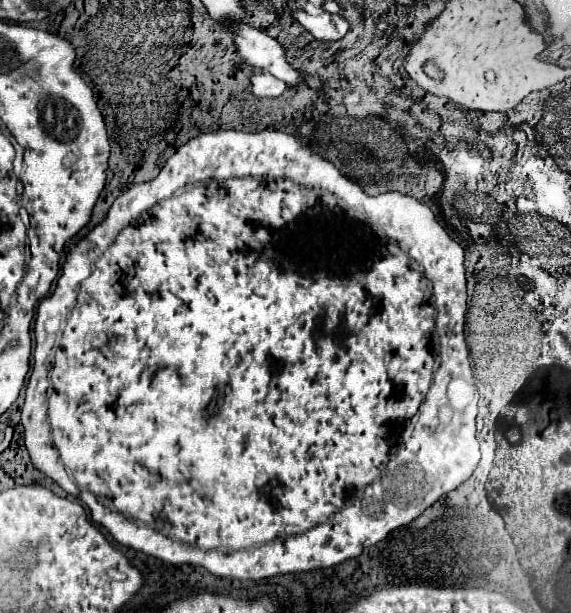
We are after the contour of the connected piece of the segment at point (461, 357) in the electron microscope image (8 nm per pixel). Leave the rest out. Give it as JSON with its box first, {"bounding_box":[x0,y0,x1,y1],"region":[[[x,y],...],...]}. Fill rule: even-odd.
{"bounding_box":[21,130,481,580],"region":[[[223,130],[223,132],[207,132],[207,134],[201,134],[201,136],[197,136],[197,138],[193,138],[193,140],[189,140],[189,142],[187,142],[187,144],[183,144],[183,146],[181,146],[181,148],[179,148],[179,150],[177,150],[177,152],[175,152],[175,154],[173,154],[173,156],[171,156],[171,158],[169,158],[169,160],[167,160],[167,164],[165,164],[165,166],[163,166],[163,170],[161,170],[161,172],[159,172],[159,176],[157,176],[157,178],[153,178],[153,180],[149,180],[149,182],[141,182],[141,184],[135,184],[135,186],[131,186],[131,188],[129,188],[129,190],[127,190],[127,192],[123,192],[123,194],[121,194],[121,196],[119,196],[119,198],[117,198],[117,200],[115,200],[115,202],[113,202],[113,206],[111,206],[111,208],[109,208],[109,212],[107,212],[107,216],[105,216],[105,218],[103,218],[103,220],[101,220],[101,222],[99,222],[99,224],[97,224],[97,226],[95,226],[95,228],[93,228],[93,230],[91,230],[91,232],[89,232],[89,234],[87,234],[87,236],[85,236],[85,238],[81,238],[81,240],[77,240],[77,242],[75,242],[75,244],[71,244],[71,246],[69,246],[69,252],[67,252],[67,256],[65,256],[65,262],[63,262],[63,268],[61,268],[61,276],[59,276],[59,280],[57,280],[57,286],[55,286],[55,294],[53,294],[53,296],[49,296],[49,298],[43,298],[43,300],[41,300],[41,302],[39,302],[39,306],[37,306],[37,316],[35,316],[35,328],[33,328],[33,332],[35,332],[35,350],[33,350],[33,356],[35,356],[35,366],[33,366],[33,372],[31,372],[31,378],[29,378],[29,386],[27,386],[27,396],[25,396],[25,404],[23,404],[23,410],[21,410],[21,424],[23,424],[23,428],[25,428],[25,432],[23,432],[23,434],[25,434],[25,436],[23,436],[23,440],[25,440],[25,448],[27,448],[27,450],[29,450],[29,456],[31,456],[31,462],[33,462],[33,466],[35,466],[35,468],[37,468],[37,470],[41,470],[41,472],[43,472],[43,474],[45,474],[45,476],[49,476],[49,478],[53,478],[53,480],[55,480],[55,482],[57,482],[57,484],[59,484],[59,486],[61,486],[61,488],[63,488],[63,490],[65,490],[65,492],[67,492],[67,494],[71,494],[71,496],[75,496],[75,498],[79,498],[79,500],[81,500],[81,502],[85,502],[85,504],[87,504],[87,508],[89,508],[89,510],[91,510],[91,520],[93,520],[93,522],[95,522],[95,524],[99,524],[99,526],[103,526],[103,528],[107,528],[107,532],[109,532],[109,534],[111,534],[111,536],[113,536],[113,538],[115,538],[115,540],[117,540],[117,542],[119,542],[119,544],[123,544],[123,546],[129,546],[129,548],[133,548],[133,550],[135,550],[135,551],[137,551],[137,552],[139,552],[139,551],[140,551],[140,552],[143,552],[143,553],[145,553],[145,554],[146,554],[146,555],[148,555],[148,556],[152,556],[152,557],[153,557],[153,558],[159,558],[159,560],[163,560],[163,562],[167,562],[167,564],[175,564],[175,566],[179,566],[179,564],[191,564],[191,566],[201,566],[201,568],[207,568],[207,570],[209,570],[209,572],[211,572],[211,574],[215,574],[215,576],[223,576],[223,578],[237,578],[237,580],[263,580],[263,578],[271,578],[271,576],[277,576],[277,574],[291,574],[291,572],[305,572],[305,570],[313,570],[313,568],[329,568],[329,566],[335,566],[335,564],[339,564],[339,562],[345,562],[345,560],[349,560],[349,558],[355,558],[355,556],[359,556],[359,554],[361,554],[361,552],[363,552],[363,550],[365,550],[365,548],[369,548],[369,546],[373,546],[373,544],[377,544],[377,542],[379,542],[379,540],[383,540],[383,538],[385,538],[385,536],[387,536],[387,534],[389,534],[389,532],[393,532],[393,530],[395,530],[395,528],[399,528],[399,526],[405,526],[405,524],[409,524],[409,522],[411,522],[411,520],[415,520],[415,518],[417,518],[417,516],[419,516],[419,514],[421,514],[421,512],[423,512],[423,510],[425,510],[425,508],[429,508],[429,506],[431,506],[431,504],[433,504],[433,502],[435,502],[435,500],[439,500],[439,498],[441,498],[441,496],[443,496],[443,494],[447,494],[447,492],[451,492],[451,490],[455,490],[455,488],[457,488],[457,486],[459,486],[459,484],[463,484],[463,482],[465,482],[465,480],[467,480],[467,478],[469,478],[469,476],[471,476],[471,474],[473,474],[473,470],[475,470],[475,466],[477,466],[477,464],[479,464],[479,460],[481,460],[481,452],[479,452],[479,442],[477,442],[477,438],[475,438],[475,436],[473,436],[473,432],[475,432],[475,424],[471,424],[471,420],[473,420],[473,418],[475,418],[475,410],[471,410],[471,408],[475,408],[475,404],[471,404],[471,406],[469,406],[469,410],[465,410],[465,412],[459,412],[459,414],[461,414],[461,422],[459,422],[459,420],[457,420],[457,416],[459,416],[459,414],[455,414],[455,416],[453,416],[453,420],[451,420],[451,422],[449,422],[449,424],[447,424],[447,426],[445,426],[445,428],[443,428],[443,430],[439,430],[439,428],[437,428],[437,424],[439,424],[439,416],[437,416],[437,410],[439,410],[439,406],[443,406],[443,404],[445,404],[445,400],[447,400],[447,384],[449,384],[449,382],[451,382],[451,380],[453,380],[453,378],[465,378],[465,380],[467,380],[467,382],[471,382],[471,380],[473,380],[473,372],[471,372],[471,364],[469,364],[469,350],[467,350],[467,340],[465,340],[465,333],[463,333],[463,332],[465,332],[465,324],[467,324],[467,288],[466,288],[466,278],[465,278],[465,267],[464,267],[464,259],[465,259],[465,258],[464,258],[464,254],[463,254],[463,248],[461,248],[461,246],[459,246],[459,244],[457,244],[457,242],[453,242],[453,240],[451,240],[451,238],[449,238],[449,236],[447,236],[447,232],[445,232],[445,230],[443,230],[443,228],[441,228],[441,226],[439,226],[439,222],[437,222],[437,220],[435,220],[435,216],[433,216],[433,212],[431,212],[431,208],[429,208],[429,206],[425,206],[425,204],[423,204],[423,202],[419,202],[419,200],[415,200],[415,198],[411,198],[411,196],[405,196],[405,194],[401,194],[401,192],[385,192],[385,194],[379,194],[379,196],[375,196],[375,198],[373,198],[373,196],[367,196],[367,194],[365,194],[365,192],[363,192],[363,190],[361,190],[361,188],[359,188],[359,186],[357,186],[357,184],[353,184],[353,182],[351,182],[351,180],[347,180],[347,178],[345,178],[345,176],[341,176],[341,174],[339,174],[339,170],[337,170],[337,168],[335,168],[335,166],[333,166],[333,164],[331,164],[331,162],[327,162],[327,160],[323,160],[323,158],[321,158],[321,156],[317,156],[317,154],[313,154],[313,152],[309,152],[309,150],[307,150],[307,148],[303,148],[303,146],[301,146],[301,144],[299,144],[299,140],[297,140],[297,138],[295,138],[295,136],[291,136],[291,134],[285,134],[285,132],[277,132],[277,130],[263,130],[263,132],[257,132],[257,134],[247,134],[247,132],[237,132],[237,130]],[[429,286],[433,286],[433,302],[429,302]],[[49,322],[53,322],[53,328],[51,328],[51,330],[47,330],[47,324],[49,324]],[[435,326],[437,326],[437,334],[439,334],[439,356],[441,356],[441,366],[439,366],[439,370],[437,370],[437,372],[435,372],[435,378],[433,378],[433,384],[431,384],[431,388],[429,388],[429,382],[431,382],[431,368],[433,368],[433,358],[431,358],[431,350],[429,350],[429,342],[431,342],[431,336],[433,336],[433,332],[435,332]],[[417,408],[419,408],[419,422],[417,422],[417,426],[415,426],[415,432],[413,432],[413,436],[411,436],[411,440],[409,440],[409,442],[406,442],[406,443],[403,443],[403,444],[402,444],[402,445],[401,445],[401,446],[400,446],[400,448],[398,448],[398,449],[399,449],[399,450],[398,450],[398,449],[397,449],[397,446],[399,446],[399,444],[401,444],[401,434],[403,434],[403,430],[405,430],[405,426],[407,426],[407,422],[409,422],[409,420],[411,420],[411,416],[413,416],[413,414],[415,414],[415,412],[417,412]],[[395,472],[397,472],[397,474],[407,474],[407,476],[409,476],[409,480],[411,480],[411,478],[413,478],[413,480],[415,480],[415,482],[409,482],[409,490],[407,490],[407,486],[401,486],[401,494],[397,494],[397,492],[391,492],[391,480],[393,480],[393,474],[395,474]]]}

